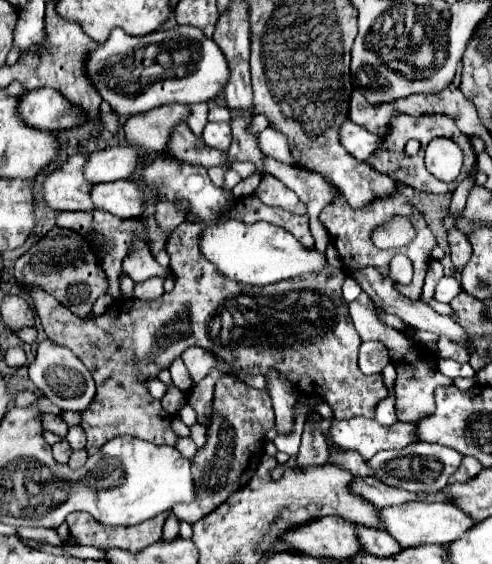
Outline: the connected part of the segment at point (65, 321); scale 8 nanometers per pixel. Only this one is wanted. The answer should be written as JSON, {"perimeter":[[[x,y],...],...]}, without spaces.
{"perimeter":[[[185,222],[173,230],[165,250],[171,256],[175,288],[157,300],[119,300],[113,302],[103,316],[81,320],[39,288],[31,292],[47,338],[75,352],[93,374],[93,380],[97,380],[95,398],[89,408],[81,412],[89,454],[97,452],[107,440],[123,434],[157,445],[175,444],[177,434],[171,430],[173,416],[161,408],[161,402],[154,399],[141,382],[169,368],[189,346],[211,350],[233,368],[247,374],[267,374],[273,368],[285,374],[299,392],[333,404],[331,410],[335,418],[373,418],[375,404],[383,400],[387,388],[383,374],[367,376],[357,366],[361,336],[353,322],[347,322],[347,302],[343,302],[341,296],[345,274],[341,268],[327,264],[319,274],[281,280],[259,288],[233,284],[199,254],[197,226]]]}

